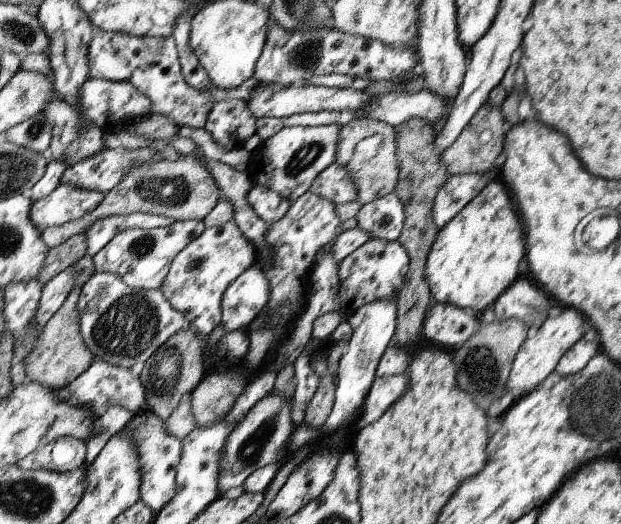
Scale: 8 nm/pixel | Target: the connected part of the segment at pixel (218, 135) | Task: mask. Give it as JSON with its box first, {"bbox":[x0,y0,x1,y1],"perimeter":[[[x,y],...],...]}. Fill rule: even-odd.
{"bbox":[204,99,256,150],"perimeter":[[[225,99],[213,103],[204,128],[212,135],[212,140],[219,146],[222,146],[225,150],[233,150],[243,147],[250,135],[256,133],[256,118],[250,113],[245,100]]]}

